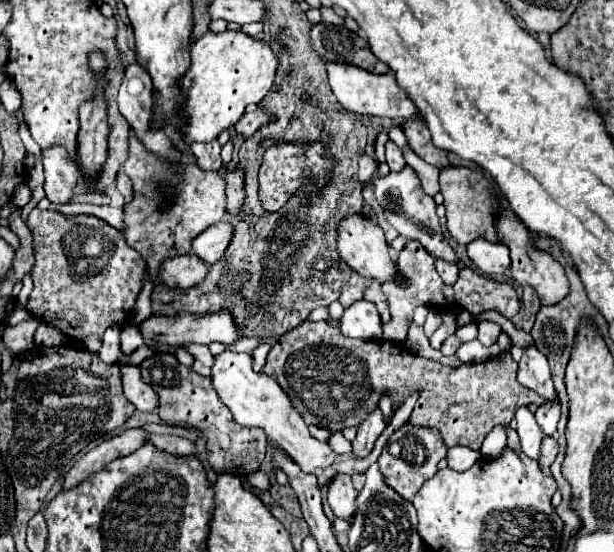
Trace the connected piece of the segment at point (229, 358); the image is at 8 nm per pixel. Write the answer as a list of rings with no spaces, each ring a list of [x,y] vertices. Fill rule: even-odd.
[[[222,352],[216,356],[212,366],[212,384],[220,396],[220,400],[230,408],[234,420],[242,426],[258,426],[266,432],[266,436],[284,450],[306,474],[314,474],[316,470],[328,468],[336,462],[338,454],[326,444],[316,440],[310,432],[306,422],[302,420],[300,412],[290,404],[286,392],[278,386],[278,382],[266,374],[256,374],[252,370],[252,356],[250,354],[236,354],[236,352]]]

